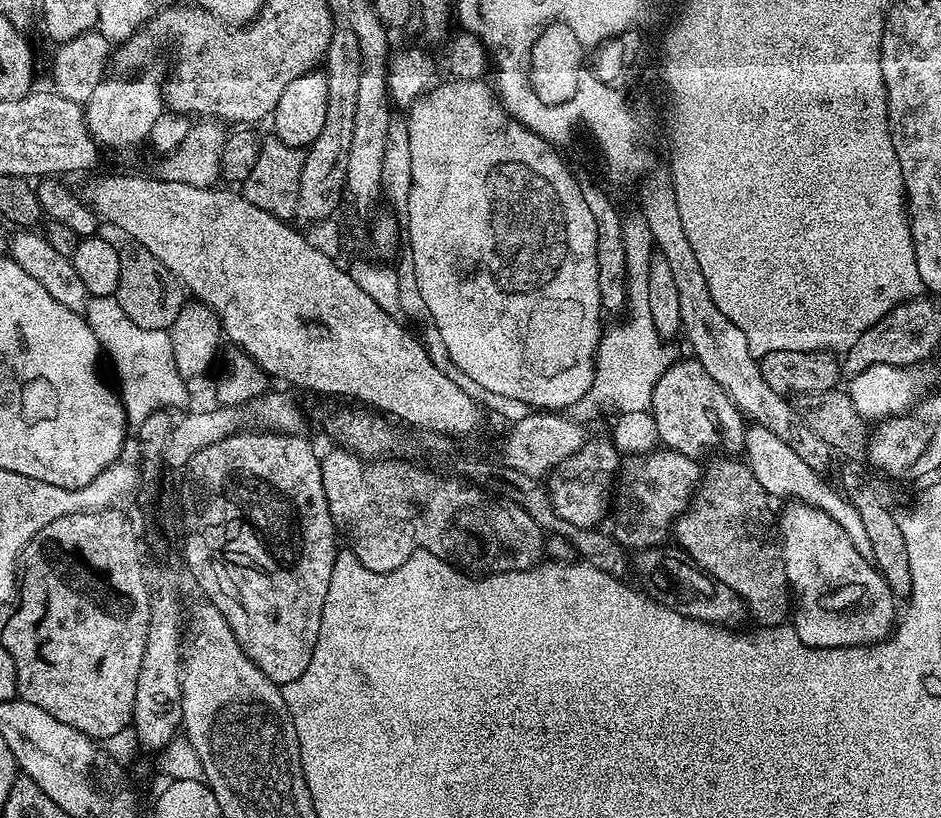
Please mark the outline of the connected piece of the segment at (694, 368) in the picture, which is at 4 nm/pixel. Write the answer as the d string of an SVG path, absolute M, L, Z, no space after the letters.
M694 358L677 359L665 368L658 382L653 386L650 399L650 413L657 423L659 443L678 454L700 458L703 452L721 444L728 454L744 451L745 417L737 410L732 399L706 374L706 370Z

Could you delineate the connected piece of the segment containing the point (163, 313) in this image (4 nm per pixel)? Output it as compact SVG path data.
M135 242L125 245L120 248L122 270L118 274L118 286L114 293L116 301L120 303L130 322L146 330L171 329L174 318L178 318L178 314L184 309L185 289L175 274L166 266L162 266L162 262L158 262L158 258L150 254L150 250L146 250L146 246Z

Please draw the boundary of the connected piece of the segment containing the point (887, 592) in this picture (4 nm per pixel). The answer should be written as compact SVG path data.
M789 499L784 506L785 508L779 509L778 512L778 536L782 541L784 565L790 592L794 597L794 615L790 624L795 628L798 638L802 638L802 642L806 642L808 646L818 648L862 646L888 639L898 620L898 600L880 569L873 561L858 554L854 543L843 532L842 526L830 518L829 514L798 499Z

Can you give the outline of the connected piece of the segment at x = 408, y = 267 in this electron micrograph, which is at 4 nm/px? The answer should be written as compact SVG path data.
M407 248L403 249L399 253L397 262L398 263L395 263L394 269L398 276L399 306L401 313L405 313L420 324L421 328L420 332L418 331L418 334L421 343L424 344L430 354L430 360L434 363L434 366L438 367L438 370L440 370L442 374L445 374L450 382L454 382L454 384L483 411L486 411L487 413L488 411L492 412L500 419L506 421L506 424L513 424L519 421L521 416L517 413L517 405L519 403L517 399L506 398L504 394L497 394L492 390L488 390L486 386L481 386L478 382L474 382L474 378L470 377L468 374L462 373L462 370L458 370L458 366L454 365L454 360L450 358L449 350L446 348L446 342L443 341L442 334L439 333L438 328L433 322L432 316L429 314L429 310L426 307L426 302L423 301L422 292L418 287L417 271L414 267L412 252Z

